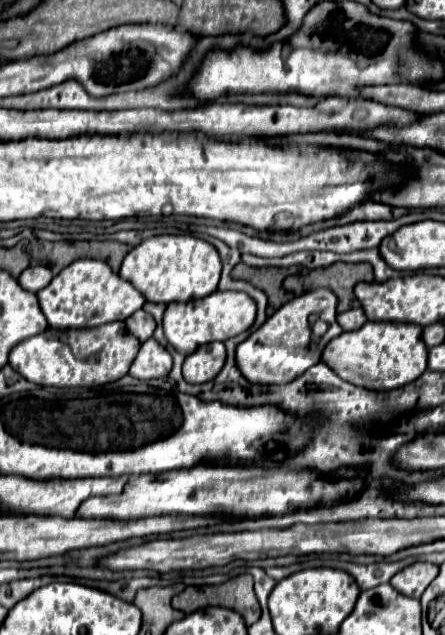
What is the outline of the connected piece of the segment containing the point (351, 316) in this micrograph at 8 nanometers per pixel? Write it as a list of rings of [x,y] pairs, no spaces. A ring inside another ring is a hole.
[[[352,308],[338,316],[338,324],[342,326],[342,330],[358,330],[364,322],[366,322],[366,314],[362,308]]]

